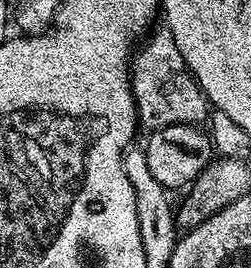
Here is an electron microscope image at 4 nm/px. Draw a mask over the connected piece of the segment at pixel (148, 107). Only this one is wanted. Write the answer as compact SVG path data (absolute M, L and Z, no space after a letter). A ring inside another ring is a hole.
M168 28L160 29L152 31L153 39L142 50L140 47L131 59L137 121L149 132L177 124L195 126L204 123L204 118L211 114L209 100L201 91L201 85L193 79L193 73L187 68L171 32Z

